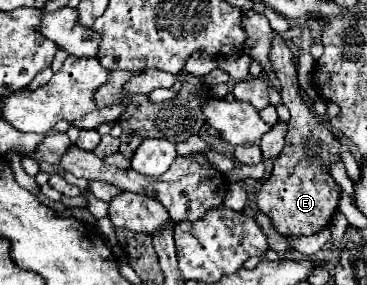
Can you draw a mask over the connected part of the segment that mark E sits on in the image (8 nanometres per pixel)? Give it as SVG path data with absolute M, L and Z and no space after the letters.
M276 38L272 42L270 60L282 86L282 104L290 110L290 122L284 150L280 152L280 156L276 156L270 178L260 186L258 208L272 220L274 228L282 236L310 236L312 232L320 232L320 228L326 228L338 210L342 188L332 178L332 164L342 160L340 144L334 132L324 122L320 122L320 118L302 98L296 76L294 52L284 44L282 38Z

